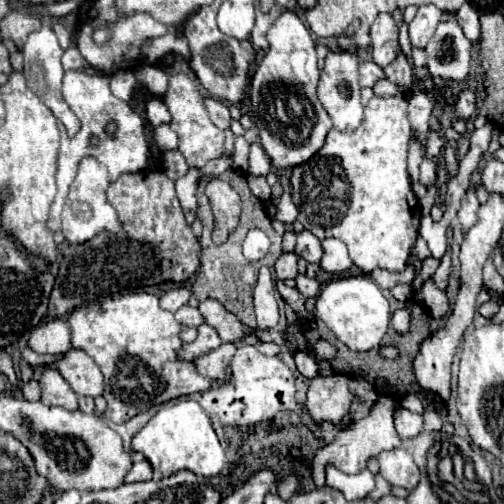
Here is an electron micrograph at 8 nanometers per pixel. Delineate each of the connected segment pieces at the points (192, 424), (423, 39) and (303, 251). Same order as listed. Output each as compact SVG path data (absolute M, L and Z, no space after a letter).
M178 400L158 410L132 438L132 450L144 454L152 468L162 476L172 476L178 470L190 470L198 476L216 476L226 464L224 450L216 438L208 414L192 400Z
M432 4L422 6L416 12L416 18L408 24L410 44L414 48L424 48L428 44L428 40L434 36L438 22L440 22L440 10L432 8Z
M302 230L302 232L298 234L298 242L296 242L296 254L298 254L300 258L304 258L306 262L320 264L324 250L322 250L320 240L318 240L318 238L316 238L312 232Z

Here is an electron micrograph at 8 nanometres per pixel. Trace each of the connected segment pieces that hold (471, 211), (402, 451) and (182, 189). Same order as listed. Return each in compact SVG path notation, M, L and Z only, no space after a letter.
M470 190L470 192L466 194L466 200L464 200L462 208L458 210L458 220L460 220L460 224L462 224L462 226L474 226L476 220L478 220L478 216L476 216L478 208L480 208L480 202L478 202L476 194Z
M396 448L396 450L382 452L378 456L378 462L380 462L380 474L384 476L388 484L400 486L406 490L416 488L420 480L420 470L416 468L408 448Z
M190 168L186 176L182 176L180 180L176 180L176 194L178 194L178 200L182 204L182 210L184 210L184 216L186 216L188 224L194 222L196 210L198 210L198 200L196 200L196 182L198 182L198 176L200 176L200 170Z

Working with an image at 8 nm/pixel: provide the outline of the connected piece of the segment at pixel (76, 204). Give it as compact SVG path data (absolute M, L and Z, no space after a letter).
M84 158L80 162L78 176L74 184L70 186L70 194L66 198L64 210L62 210L62 234L70 244L84 244L98 236L100 232L112 232L118 234L122 230L122 220L118 218L116 210L108 204L104 188L108 188L108 170L94 158Z

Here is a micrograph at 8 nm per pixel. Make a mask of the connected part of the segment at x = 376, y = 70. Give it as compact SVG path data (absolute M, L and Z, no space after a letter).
M362 62L358 72L360 72L360 88L372 88L374 82L384 76L382 68L376 66L374 62Z

